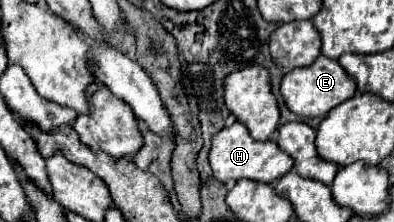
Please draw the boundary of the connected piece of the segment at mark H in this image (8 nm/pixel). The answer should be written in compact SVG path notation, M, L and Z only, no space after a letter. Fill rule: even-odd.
M234 122L230 128L220 130L212 138L210 166L214 170L216 180L220 182L230 182L230 180L240 180L240 178L248 178L256 182L276 182L292 170L294 162L286 152L278 150L276 142L272 140L258 142L250 136L250 132L246 132L246 126L242 122Z

